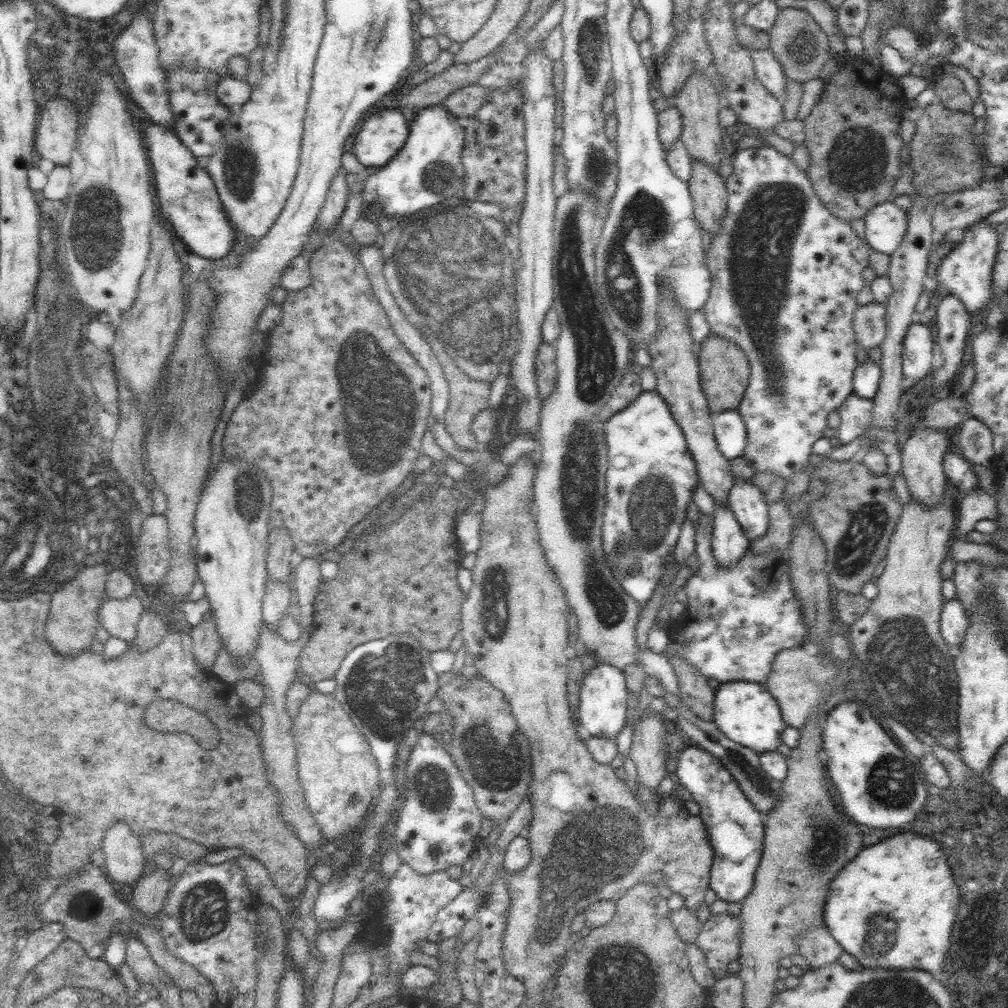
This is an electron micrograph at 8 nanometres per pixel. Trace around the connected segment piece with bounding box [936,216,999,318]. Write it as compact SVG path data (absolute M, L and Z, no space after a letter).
M981 218L973 226L965 230L961 242L953 244L953 250L942 260L942 264L936 271L938 285L947 288L950 293L962 301L966 310L971 314L985 315L985 310L992 303L992 268L996 261L998 239L995 228L990 227L987 218Z

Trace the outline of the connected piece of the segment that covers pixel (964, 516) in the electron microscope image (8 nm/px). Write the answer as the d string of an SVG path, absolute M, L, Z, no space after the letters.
M980 489L962 499L960 510L960 519L956 521L954 531L954 537L958 539L965 538L973 531L979 520L998 520L1000 516L996 499Z

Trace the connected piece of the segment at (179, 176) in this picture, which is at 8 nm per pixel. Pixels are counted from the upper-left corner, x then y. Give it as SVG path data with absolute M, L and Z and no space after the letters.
M143 118L149 160L155 173L155 189L163 217L172 224L177 238L199 257L212 261L227 256L238 238L235 226L228 220L216 185L202 161L197 160L182 144L175 132Z

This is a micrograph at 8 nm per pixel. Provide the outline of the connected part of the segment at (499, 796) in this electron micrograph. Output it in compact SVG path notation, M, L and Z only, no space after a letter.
M460 671L445 672L439 675L437 695L442 699L444 710L449 711L454 720L452 728L452 758L462 777L472 787L475 804L484 817L494 822L493 828L504 823L523 802L532 783L532 760L528 738L520 732L508 699L501 690L495 688L482 676L467 680Z

